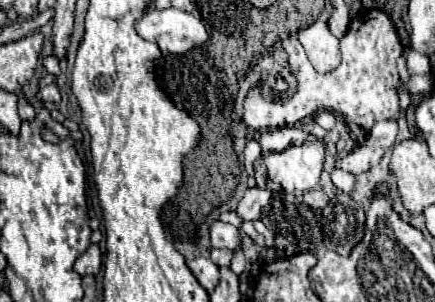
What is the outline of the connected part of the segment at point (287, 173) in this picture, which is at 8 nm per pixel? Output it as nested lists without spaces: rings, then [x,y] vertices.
[[[320,141],[304,143],[304,145],[290,145],[280,153],[266,153],[264,163],[268,169],[268,179],[282,185],[284,191],[308,191],[318,185],[322,165],[324,165],[324,145]]]

